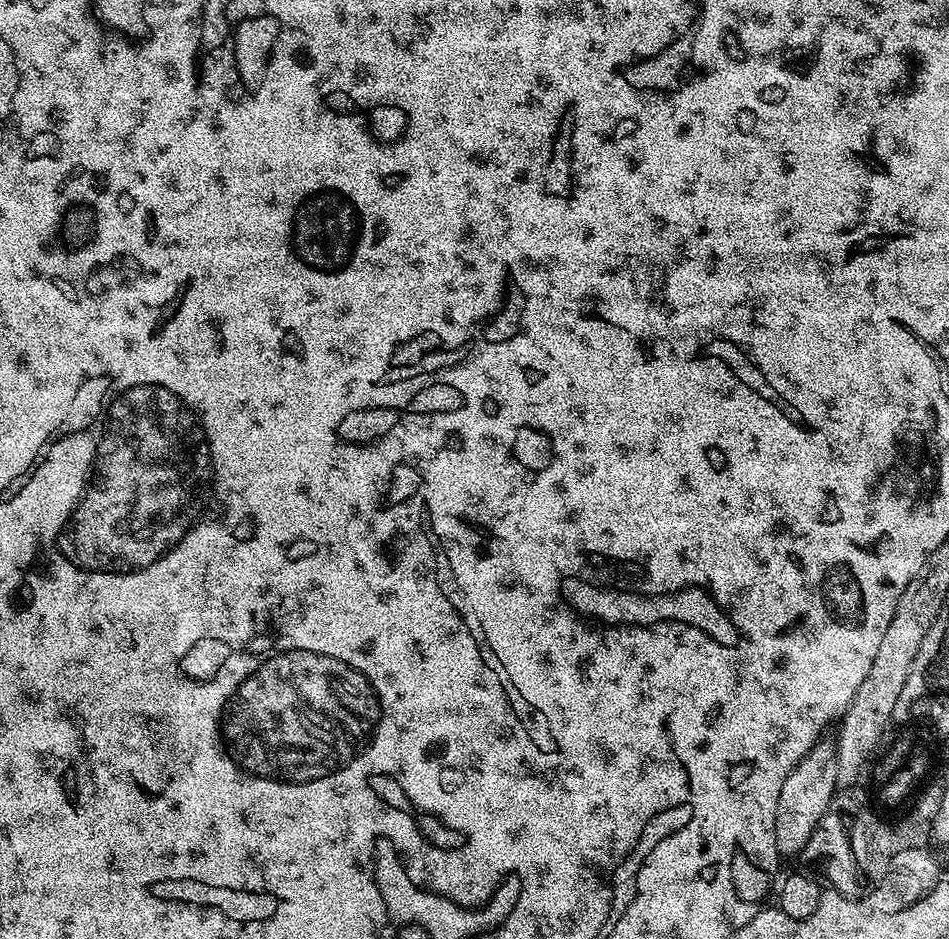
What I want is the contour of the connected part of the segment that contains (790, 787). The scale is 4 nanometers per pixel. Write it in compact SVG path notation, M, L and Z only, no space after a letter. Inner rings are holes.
M821 738L808 751L808 754L801 758L798 766L794 766L794 770L790 770L786 782L782 782L782 794L778 794L778 814L774 818L774 838L776 839L776 849L779 850L781 857L795 856L796 858L801 855L806 842L810 841L814 828L818 826L819 820L830 809L830 805L833 803L831 802L832 795L836 791L838 791L836 782L836 742L832 738Z

